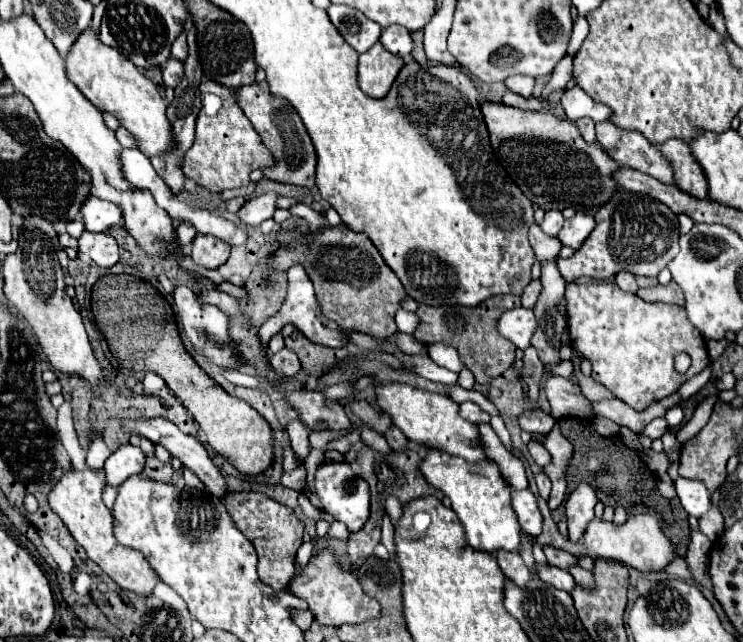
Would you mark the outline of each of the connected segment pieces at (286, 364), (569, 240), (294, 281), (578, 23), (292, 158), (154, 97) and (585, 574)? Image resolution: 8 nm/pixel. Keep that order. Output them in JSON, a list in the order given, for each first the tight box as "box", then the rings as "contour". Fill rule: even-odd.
[{"box":[269,348,301,376],"contour":[[[287,348],[279,350],[277,354],[271,354],[269,364],[271,364],[271,368],[279,376],[293,376],[293,374],[297,374],[301,370],[301,364],[297,360],[297,354],[291,352],[291,350],[287,350]]]},{"box":[559,212,595,250],"contour":[[[577,212],[573,218],[565,220],[561,232],[559,232],[559,240],[563,246],[569,246],[573,250],[579,250],[581,244],[585,242],[585,238],[591,234],[591,230],[595,228],[595,220],[589,214]]]},{"box":[259,264,348,350],"contour":[[[293,264],[293,268],[289,268],[287,276],[289,276],[289,292],[287,292],[287,298],[285,298],[281,310],[279,310],[273,318],[269,318],[269,320],[259,328],[259,330],[261,330],[261,332],[259,332],[259,334],[261,334],[261,336],[259,336],[261,348],[265,350],[267,344],[269,344],[269,340],[271,340],[271,336],[275,336],[275,334],[281,330],[281,326],[285,326],[287,322],[295,322],[295,324],[299,326],[299,330],[301,330],[303,334],[307,334],[307,338],[311,338],[313,342],[319,342],[319,344],[331,348],[344,347],[348,340],[346,336],[339,334],[339,328],[335,328],[335,326],[325,326],[325,324],[321,324],[321,320],[317,320],[317,314],[315,314],[315,310],[317,310],[317,300],[315,300],[313,284],[311,284],[309,276],[305,274],[303,264]]]},{"box":[567,16,589,56],"contour":[[[578,16],[574,21],[571,40],[569,40],[569,50],[567,50],[569,56],[575,56],[575,54],[577,54],[577,50],[579,50],[581,44],[583,44],[583,40],[587,38],[587,34],[589,34],[589,25],[586,18]]]},{"box":[237,82,315,188],"contour":[[[253,82],[245,88],[239,88],[237,92],[237,104],[253,124],[253,128],[259,132],[265,148],[271,152],[275,164],[261,168],[263,176],[275,182],[285,184],[297,184],[305,188],[315,186],[315,150],[311,144],[309,134],[305,132],[305,126],[301,124],[301,118],[293,110],[291,104],[287,104],[281,98],[273,98],[265,82]]]},{"box":[65,30,175,156],"contour":[[[93,30],[85,32],[77,44],[73,44],[73,52],[65,58],[67,78],[97,106],[105,112],[113,114],[137,140],[137,148],[145,156],[165,156],[175,150],[173,128],[167,118],[167,102],[157,92],[155,84],[143,76],[131,60],[119,54],[115,48],[99,42]]]},{"box":[569,566,595,590],"contour":[[[573,566],[569,572],[571,572],[571,576],[575,578],[575,582],[577,582],[579,586],[583,586],[583,588],[587,588],[587,590],[595,590],[595,578],[593,578],[593,574],[591,574],[589,570],[583,570],[581,566],[579,566],[579,568]]]}]

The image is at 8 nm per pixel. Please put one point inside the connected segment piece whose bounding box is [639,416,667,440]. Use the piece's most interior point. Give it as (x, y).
(656, 429)

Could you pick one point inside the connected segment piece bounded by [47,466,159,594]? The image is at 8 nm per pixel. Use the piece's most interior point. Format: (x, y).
(77, 498)

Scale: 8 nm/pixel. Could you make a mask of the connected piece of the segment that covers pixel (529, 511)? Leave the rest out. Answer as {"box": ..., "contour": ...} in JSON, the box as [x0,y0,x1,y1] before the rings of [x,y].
{"box":[511,490,543,538],"contour":[[[513,490],[511,492],[511,506],[519,518],[521,530],[531,538],[537,538],[543,530],[543,516],[537,508],[537,500],[531,490]]]}

